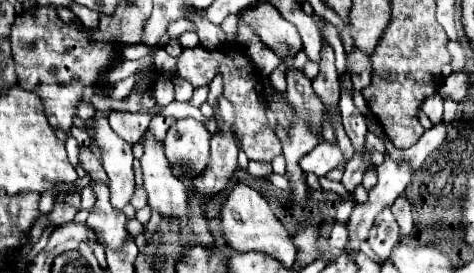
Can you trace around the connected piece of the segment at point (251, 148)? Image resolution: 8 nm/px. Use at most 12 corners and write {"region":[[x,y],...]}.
{"region":[[197,45],[177,59],[193,87],[217,73],[249,159],[281,155],[265,87],[239,47]]}

